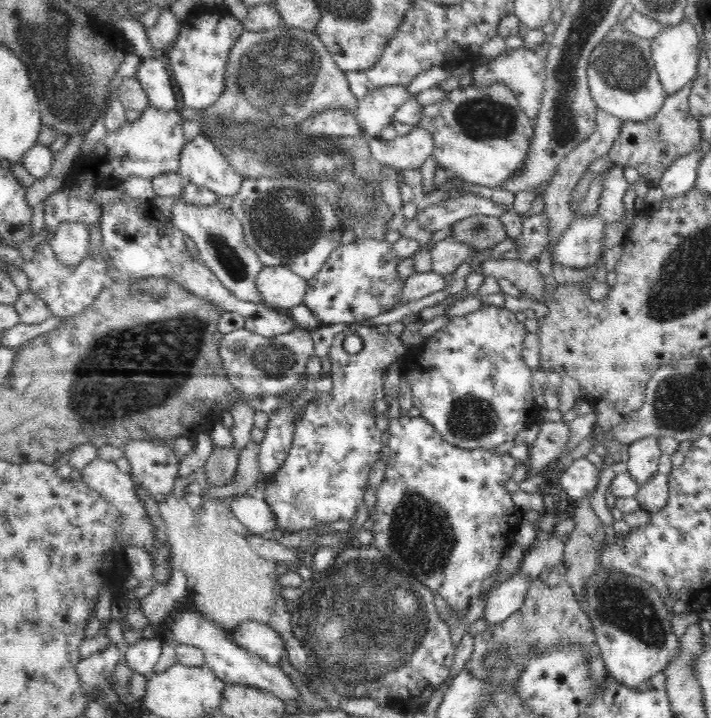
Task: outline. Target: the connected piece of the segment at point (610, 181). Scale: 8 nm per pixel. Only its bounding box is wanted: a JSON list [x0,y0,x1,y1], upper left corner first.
[597,164,630,224]

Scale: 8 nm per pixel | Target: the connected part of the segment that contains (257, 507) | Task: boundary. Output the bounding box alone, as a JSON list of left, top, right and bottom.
[228,496,276,535]

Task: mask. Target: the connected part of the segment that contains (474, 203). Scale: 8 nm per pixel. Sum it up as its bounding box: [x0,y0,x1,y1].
[415,192,506,234]

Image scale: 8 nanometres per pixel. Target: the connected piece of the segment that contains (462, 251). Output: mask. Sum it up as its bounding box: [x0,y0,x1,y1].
[431,236,474,275]

